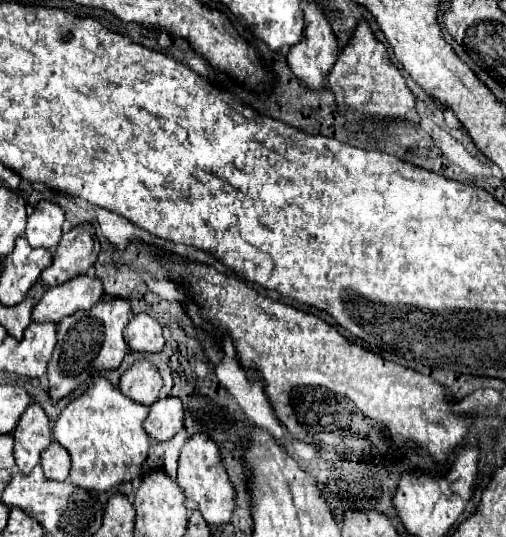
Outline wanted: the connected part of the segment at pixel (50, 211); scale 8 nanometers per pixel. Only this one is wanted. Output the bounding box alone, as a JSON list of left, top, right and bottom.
[26,200,64,250]

